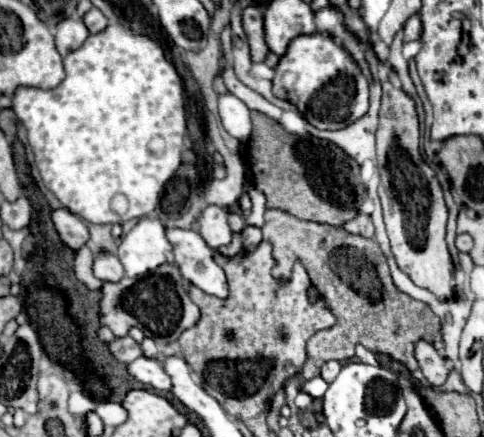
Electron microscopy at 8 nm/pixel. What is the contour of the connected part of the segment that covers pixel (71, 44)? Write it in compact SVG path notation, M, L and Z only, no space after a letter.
M64 19L60 25L56 25L56 47L62 57L66 57L70 51L76 51L84 45L88 39L88 29L80 19Z

